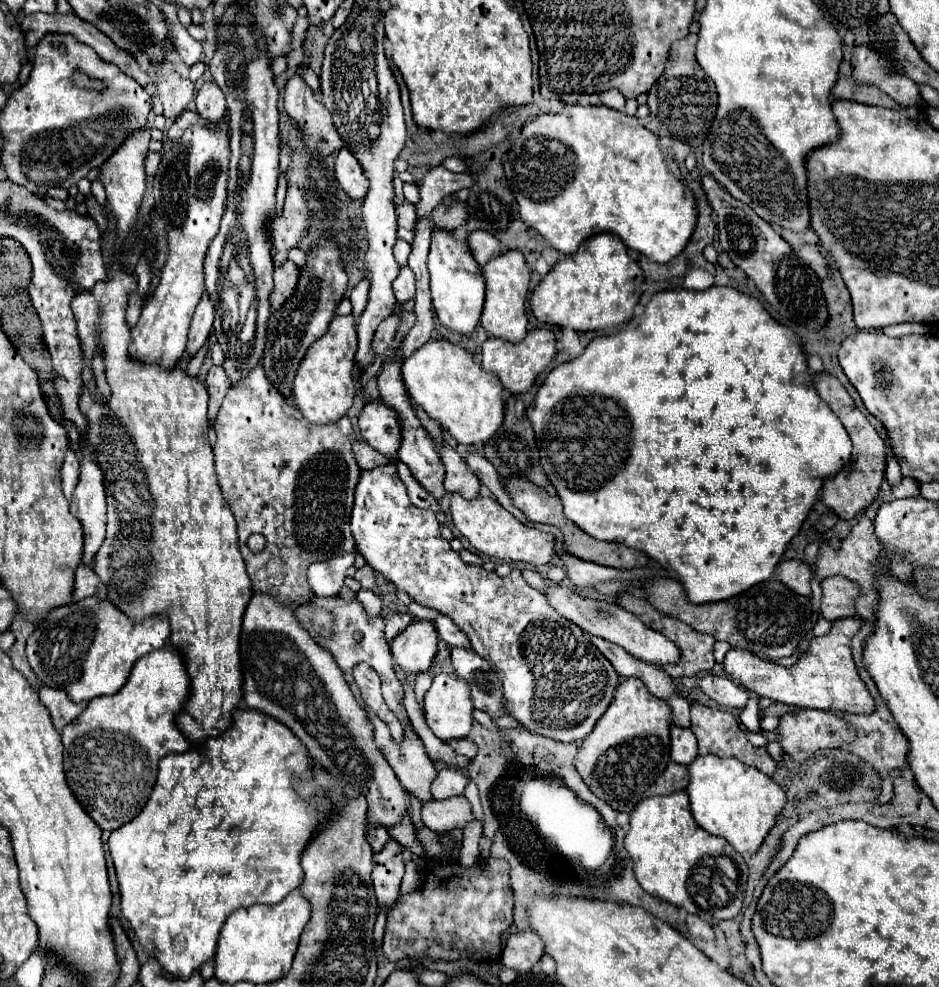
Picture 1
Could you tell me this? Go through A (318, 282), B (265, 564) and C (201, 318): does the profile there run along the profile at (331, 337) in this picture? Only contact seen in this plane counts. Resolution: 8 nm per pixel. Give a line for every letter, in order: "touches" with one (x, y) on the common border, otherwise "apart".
A: touches (305, 356)
B: touches (315, 423)
C: apart

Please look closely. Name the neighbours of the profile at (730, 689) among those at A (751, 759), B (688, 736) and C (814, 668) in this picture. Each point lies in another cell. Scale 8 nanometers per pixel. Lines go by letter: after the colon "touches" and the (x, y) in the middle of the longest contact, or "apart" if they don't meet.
A: touches (720, 707)
B: apart
C: touches (737, 682)

